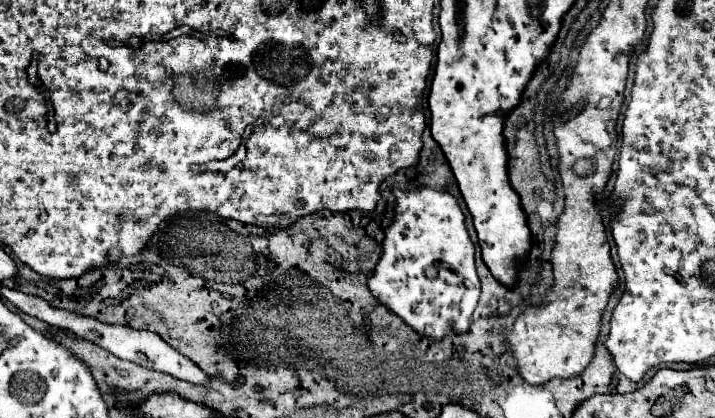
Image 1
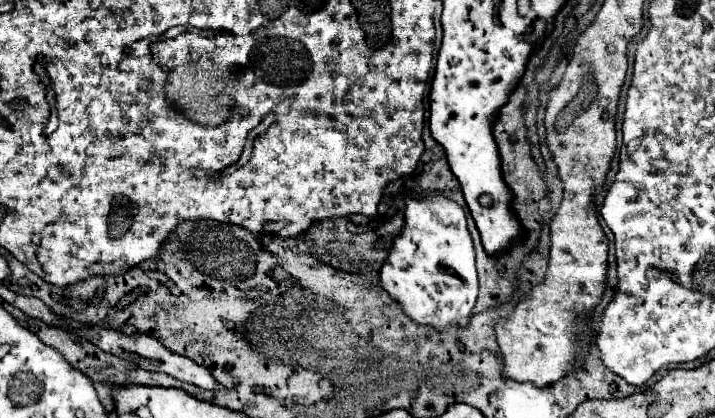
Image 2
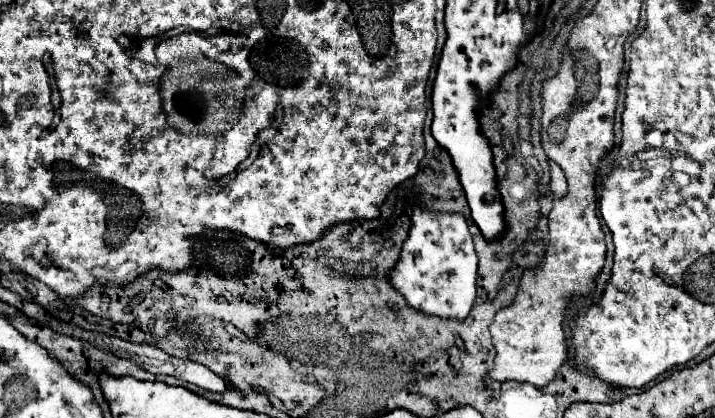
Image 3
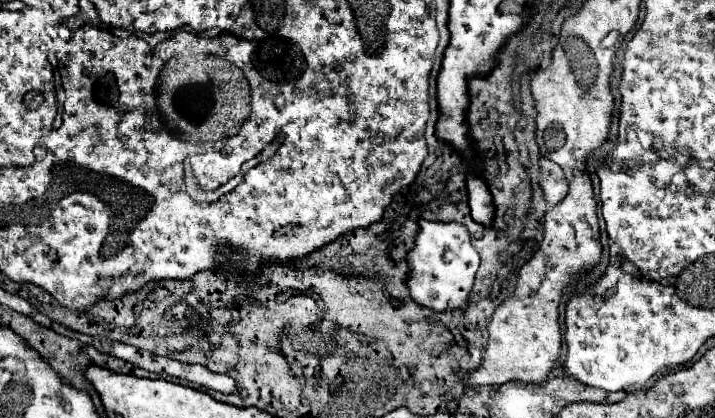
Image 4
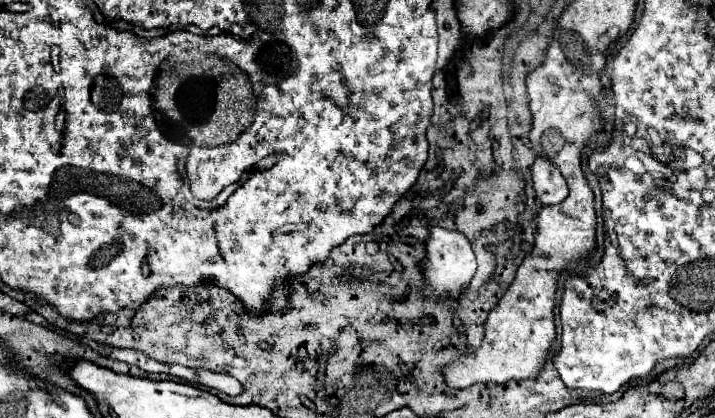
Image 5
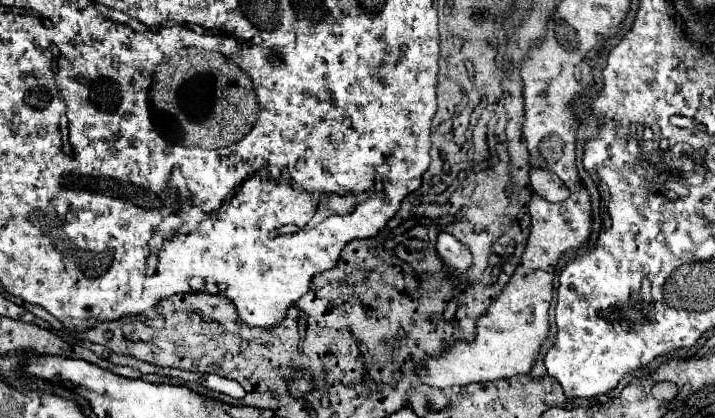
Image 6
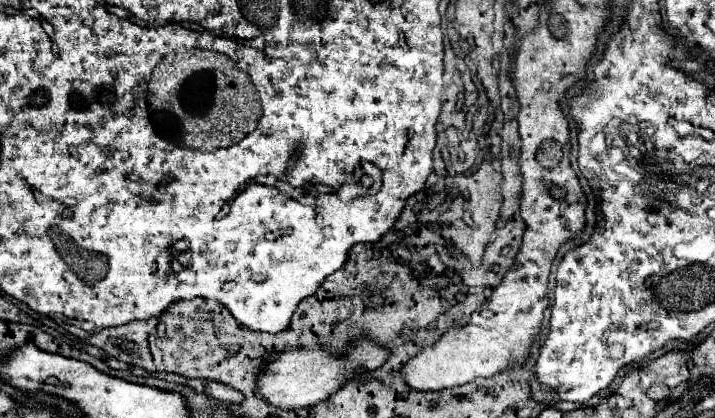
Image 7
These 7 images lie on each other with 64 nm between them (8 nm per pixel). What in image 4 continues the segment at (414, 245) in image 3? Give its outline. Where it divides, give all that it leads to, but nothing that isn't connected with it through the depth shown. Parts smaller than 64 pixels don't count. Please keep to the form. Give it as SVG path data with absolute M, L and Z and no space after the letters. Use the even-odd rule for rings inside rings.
M420 218L418 226L414 248L406 256L410 266L406 288L410 290L412 300L434 312L444 312L448 308L464 310L464 306L470 304L474 274L480 264L480 256L470 244L468 228L460 222L430 222L426 218Z

